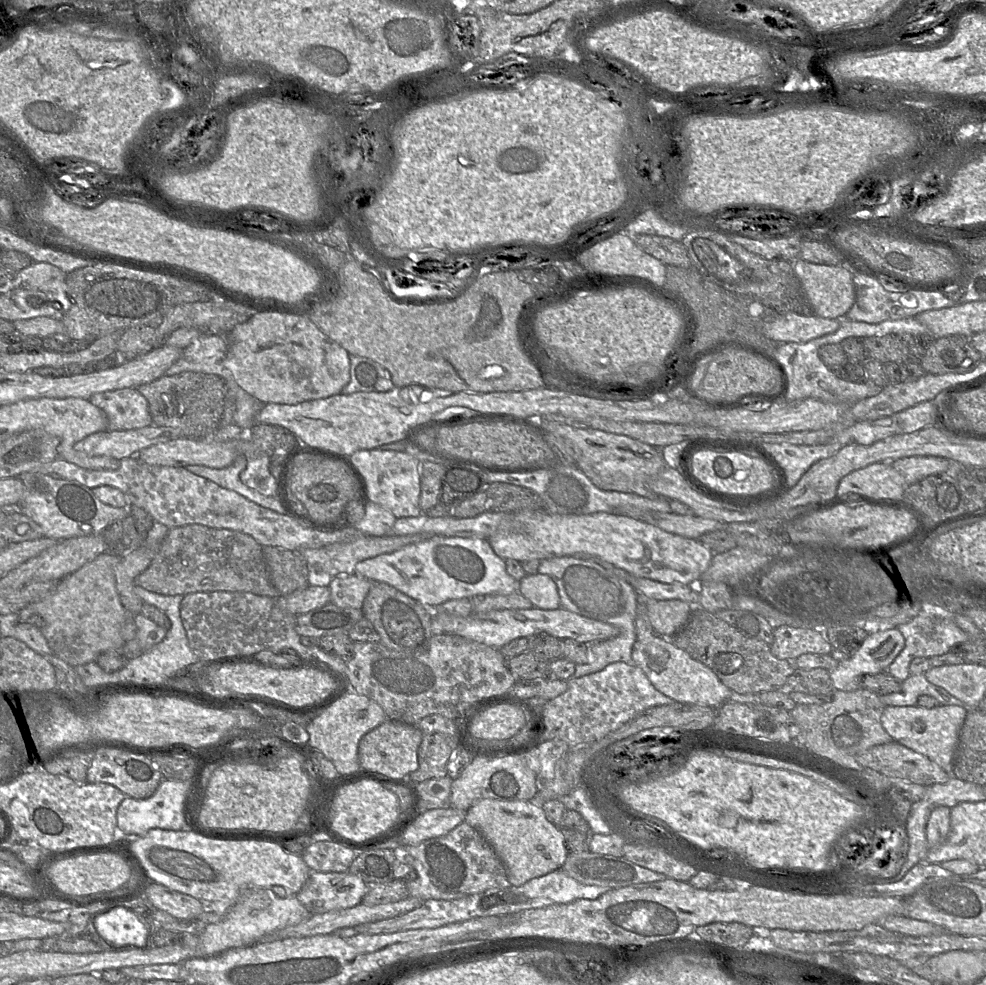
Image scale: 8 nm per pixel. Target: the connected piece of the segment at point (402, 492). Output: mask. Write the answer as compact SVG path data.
M362 449L354 452L350 459L364 477L370 501L391 511L397 518L419 516L420 507L420 461L406 452Z

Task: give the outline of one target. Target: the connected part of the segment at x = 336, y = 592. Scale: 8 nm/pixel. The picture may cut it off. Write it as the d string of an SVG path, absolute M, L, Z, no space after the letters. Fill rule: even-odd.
M338 574L329 583L330 602L339 607L362 609L371 581L358 574Z

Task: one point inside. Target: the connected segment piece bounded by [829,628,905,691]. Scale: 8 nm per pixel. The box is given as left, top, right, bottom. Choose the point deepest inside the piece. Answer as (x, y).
(878, 650)

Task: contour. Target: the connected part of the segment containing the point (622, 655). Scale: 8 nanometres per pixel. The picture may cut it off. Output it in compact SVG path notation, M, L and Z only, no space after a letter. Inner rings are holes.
M562 556L542 559L538 573L550 576L555 582L561 607L581 616L609 623L619 628L619 634L611 639L590 644L590 659L586 664L575 667L573 678L580 678L599 672L612 663L623 662L636 666L632 658L632 648L636 640L636 616L638 593L632 585L619 578L594 561Z

